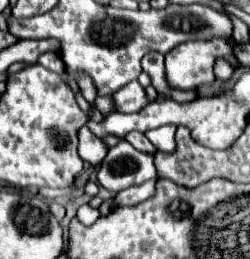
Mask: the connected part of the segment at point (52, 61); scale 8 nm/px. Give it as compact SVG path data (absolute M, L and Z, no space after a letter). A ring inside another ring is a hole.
M43 53L41 57L39 57L39 63L45 67L45 69L49 69L49 71L53 71L53 73L65 73L65 63L63 63L63 59L61 59L61 55L59 53Z

